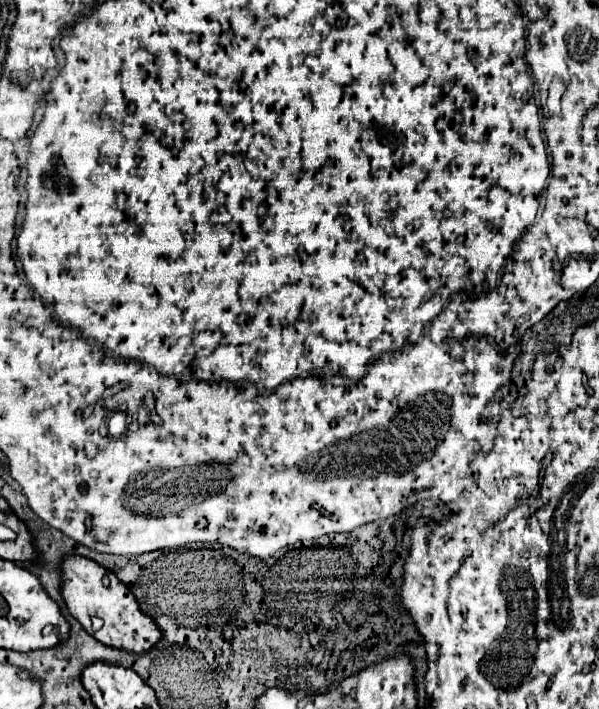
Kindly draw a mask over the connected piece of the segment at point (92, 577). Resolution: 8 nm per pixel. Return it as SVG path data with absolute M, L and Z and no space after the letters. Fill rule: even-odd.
M68 554L62 558L60 592L70 614L84 626L84 630L108 646L116 646L116 648L124 648L140 654L150 650L162 636L154 620L140 612L138 602L132 596L132 592L126 588L126 584L122 584L114 576L114 572L100 568L100 564L92 562L90 558L84 558L78 554ZM92 616L100 616L104 620L104 626L100 630L92 630L92 622L90 622Z

